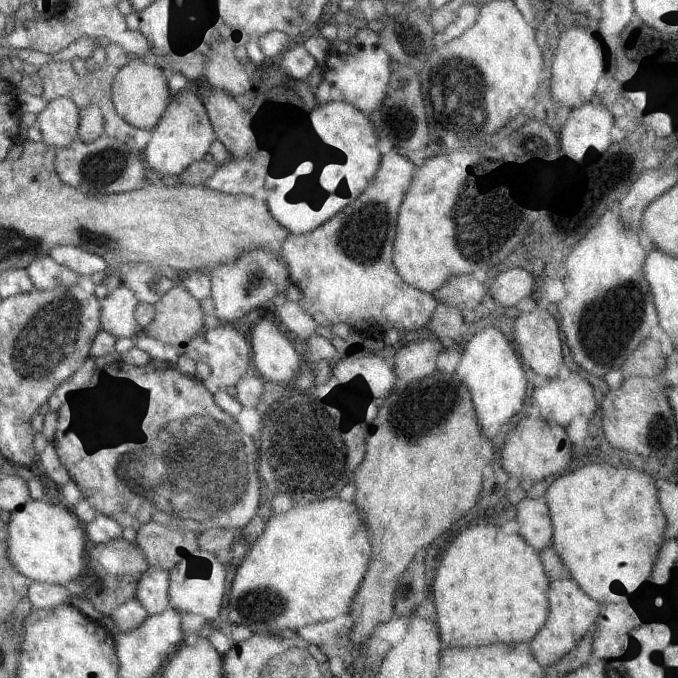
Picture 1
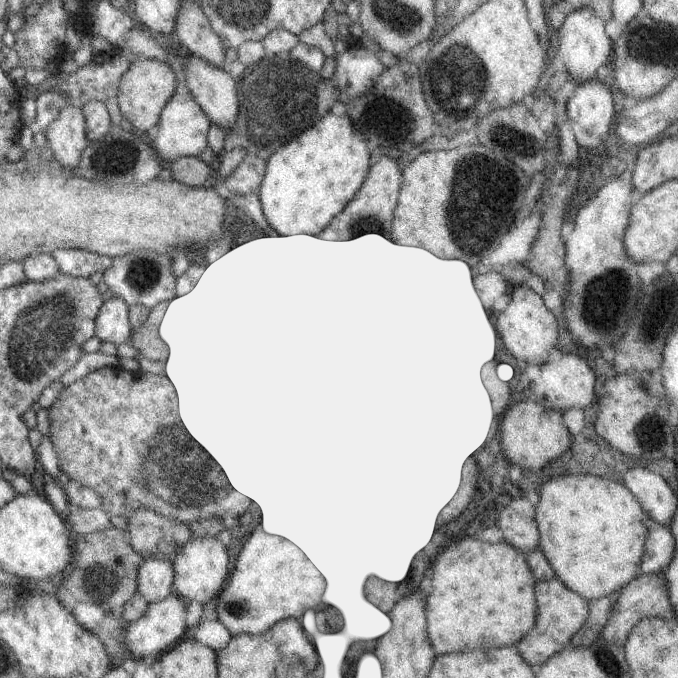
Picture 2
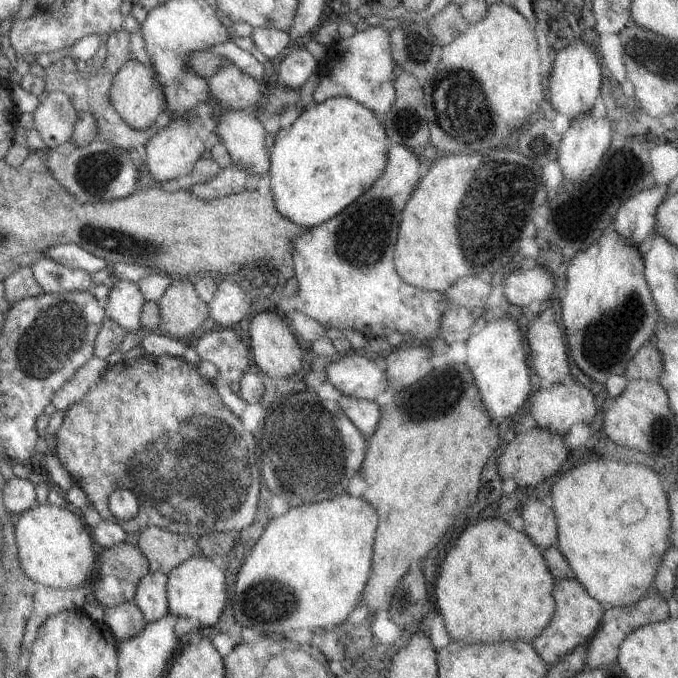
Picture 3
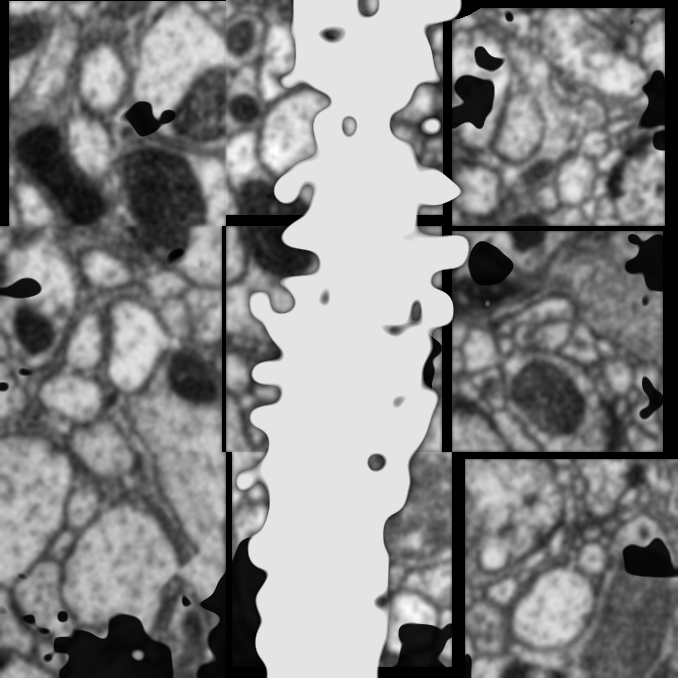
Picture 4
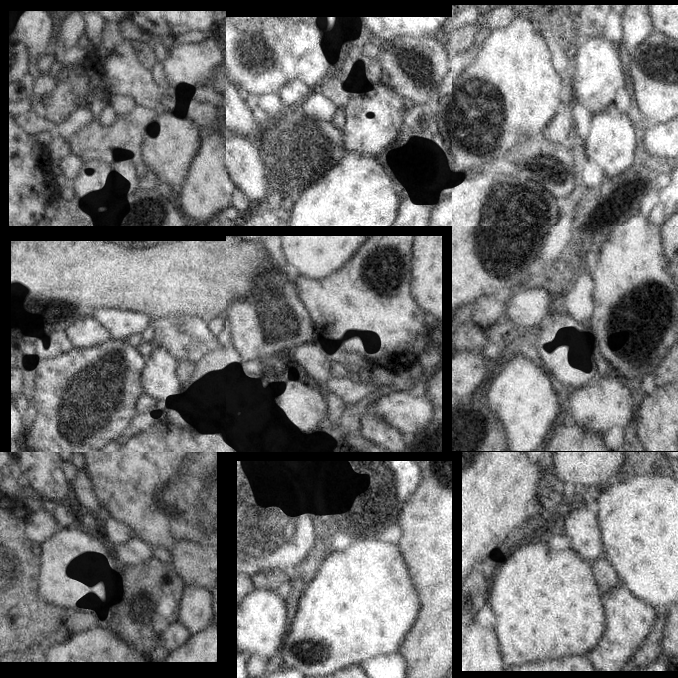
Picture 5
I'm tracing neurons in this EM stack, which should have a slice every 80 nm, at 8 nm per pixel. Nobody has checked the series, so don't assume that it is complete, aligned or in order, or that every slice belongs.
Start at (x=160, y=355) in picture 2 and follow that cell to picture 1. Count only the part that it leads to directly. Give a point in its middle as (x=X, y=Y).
(x=178, y=316)

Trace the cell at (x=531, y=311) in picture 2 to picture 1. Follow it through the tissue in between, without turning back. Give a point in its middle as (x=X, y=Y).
(x=536, y=334)

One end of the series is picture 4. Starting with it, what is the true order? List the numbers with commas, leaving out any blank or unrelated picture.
4, 3, 1, 5, 2

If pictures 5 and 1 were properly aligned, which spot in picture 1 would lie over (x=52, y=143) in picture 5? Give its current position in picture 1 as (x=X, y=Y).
(x=23, y=83)

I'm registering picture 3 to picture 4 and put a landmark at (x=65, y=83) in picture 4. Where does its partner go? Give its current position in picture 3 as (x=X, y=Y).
(x=611, y=102)

